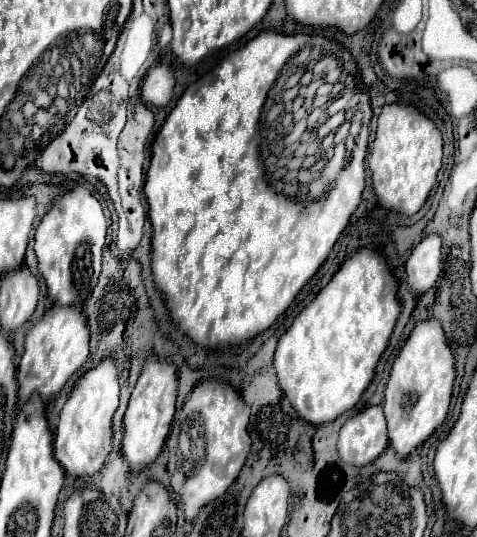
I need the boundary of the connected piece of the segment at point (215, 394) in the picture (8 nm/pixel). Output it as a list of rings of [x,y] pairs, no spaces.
[[[204,380],[190,392],[166,440],[170,446],[170,482],[174,492],[184,500],[184,514],[188,520],[196,518],[202,506],[220,498],[236,480],[250,452],[248,420],[250,404],[246,404],[228,382]]]

